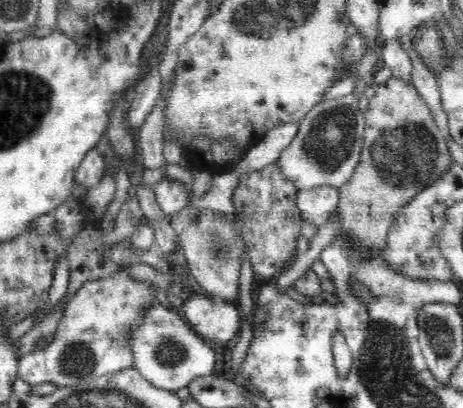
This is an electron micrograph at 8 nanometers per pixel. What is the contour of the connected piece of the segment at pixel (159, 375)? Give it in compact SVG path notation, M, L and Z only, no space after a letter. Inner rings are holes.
M154 300L142 320L131 332L131 353L134 369L153 386L175 392L188 387L196 378L214 375L216 356L212 344L189 326L179 310Z

